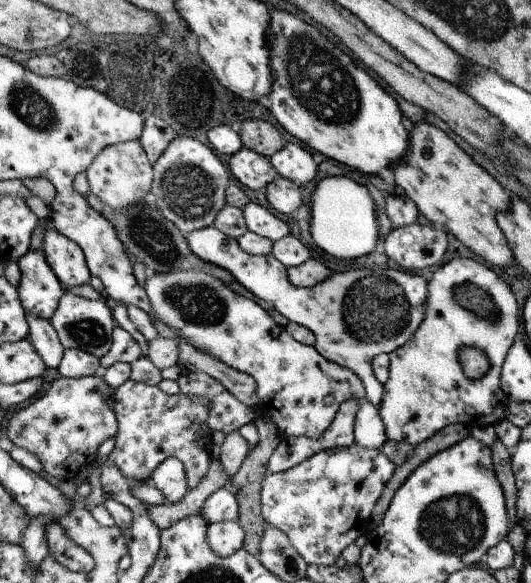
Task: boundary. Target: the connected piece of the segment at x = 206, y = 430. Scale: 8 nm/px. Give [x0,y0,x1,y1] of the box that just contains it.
[108,378,212,489]

